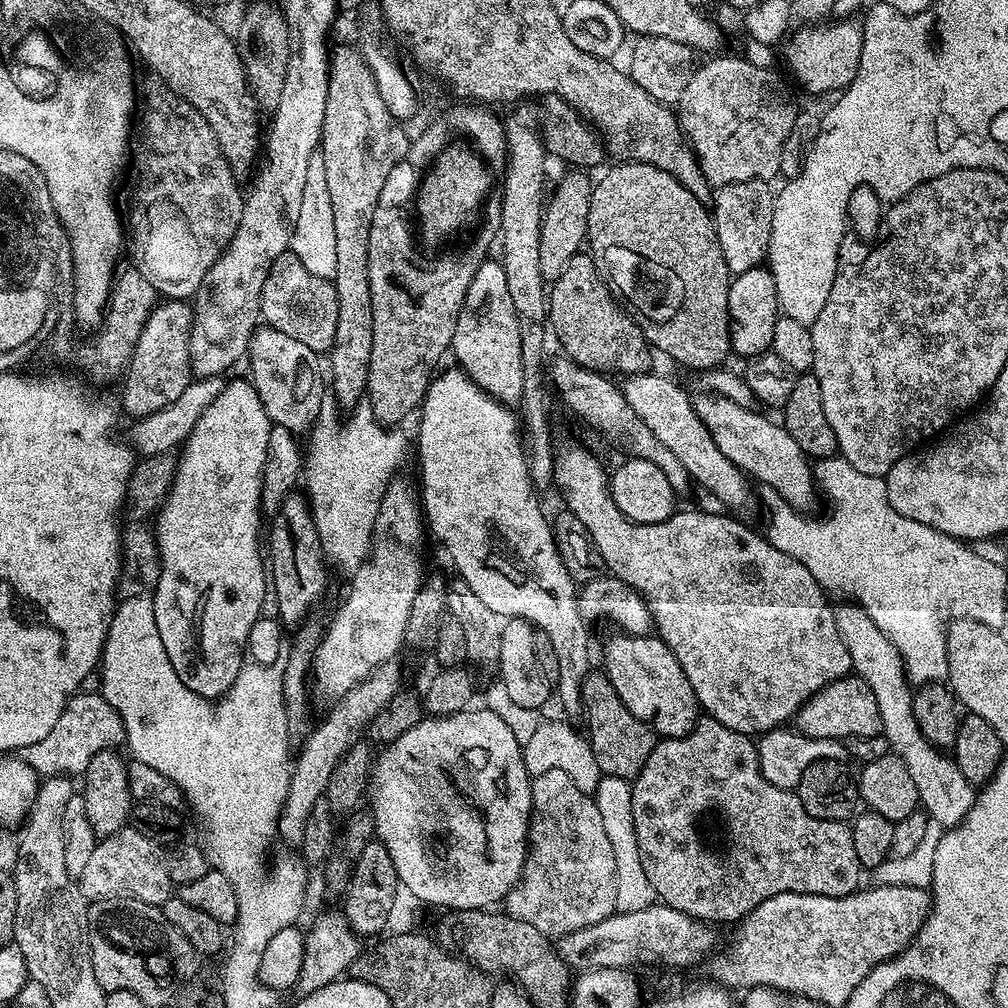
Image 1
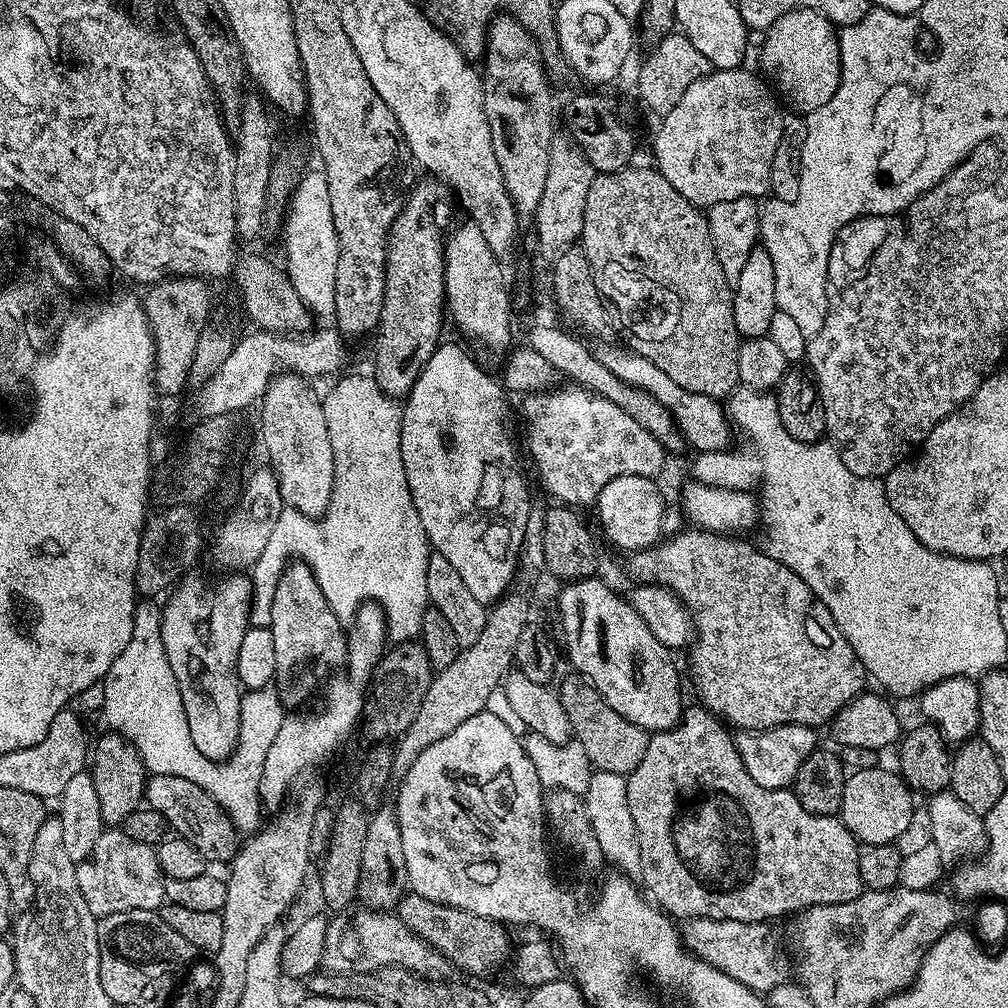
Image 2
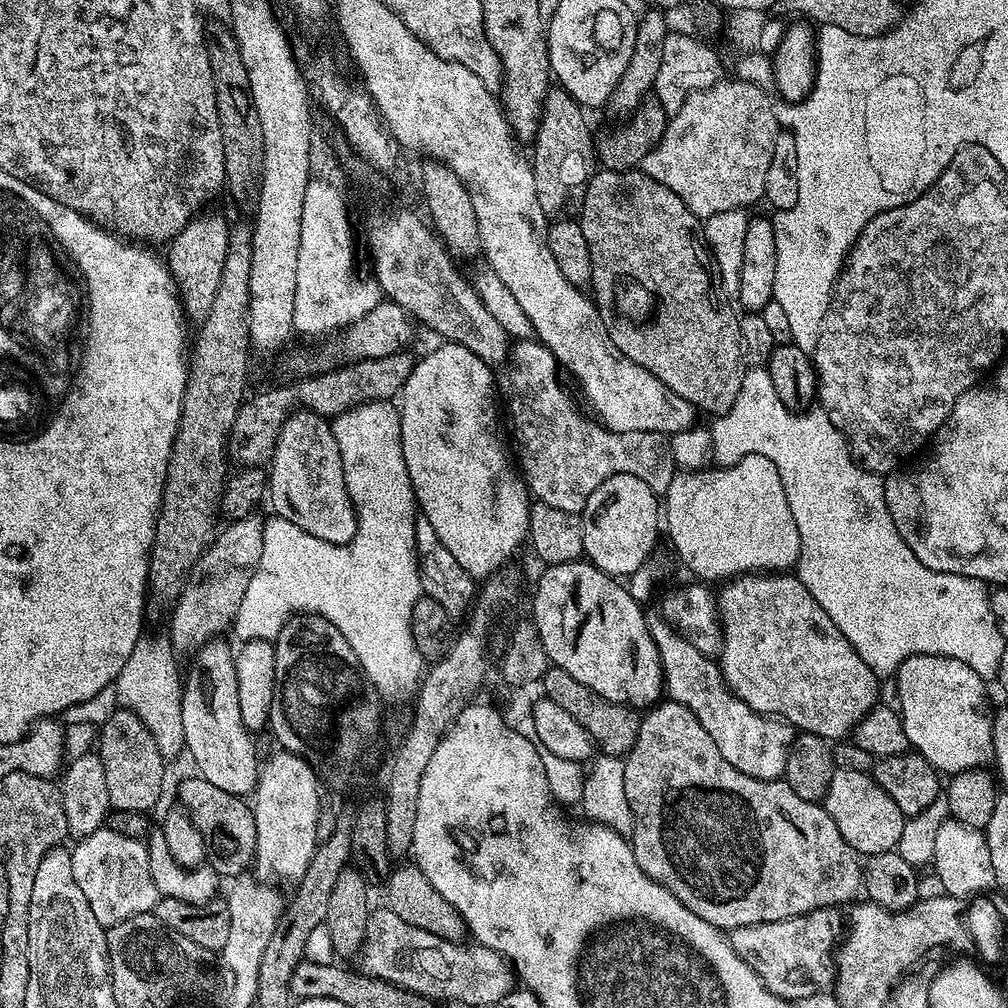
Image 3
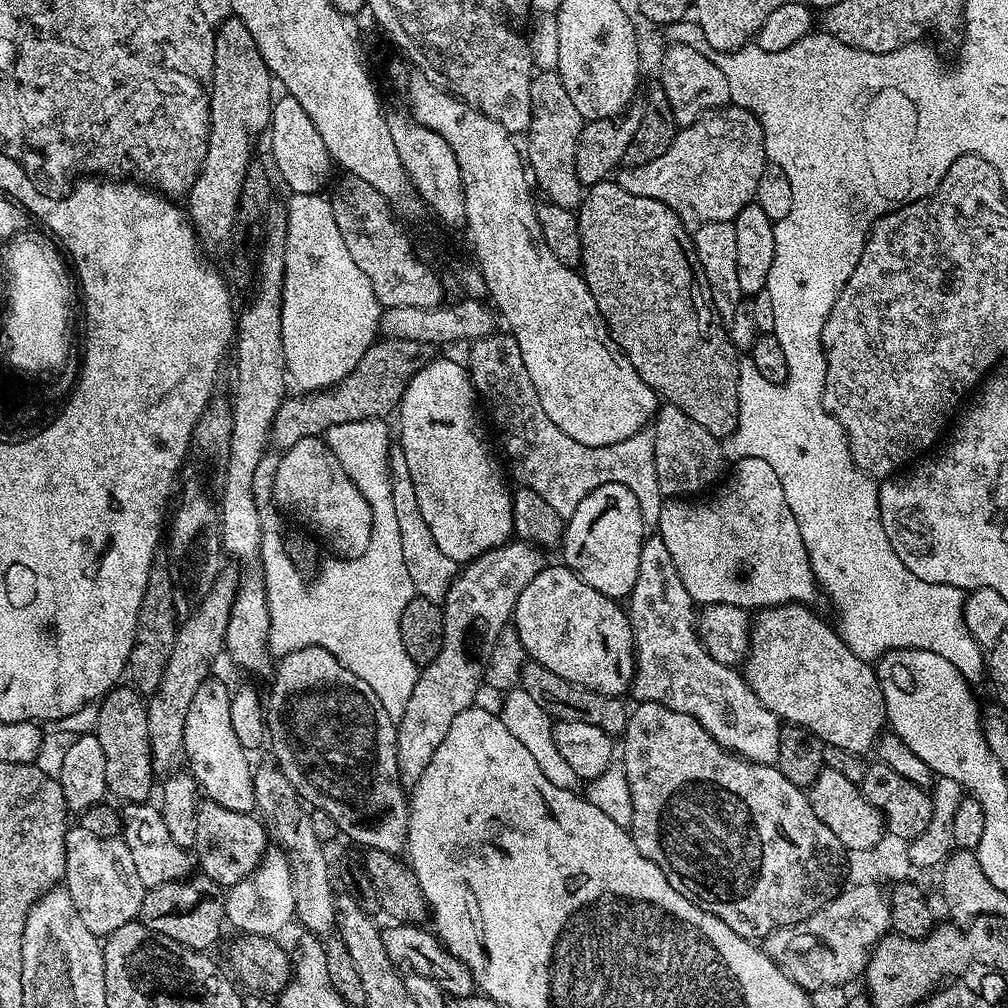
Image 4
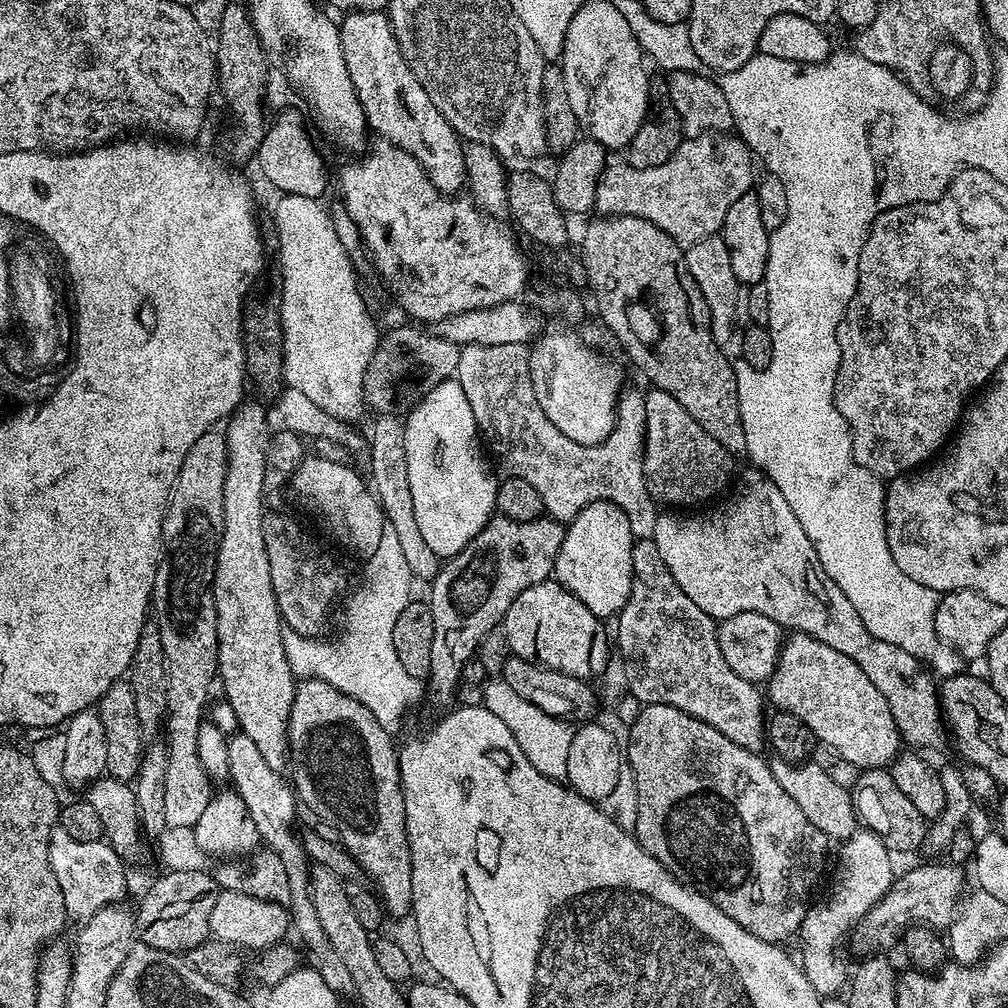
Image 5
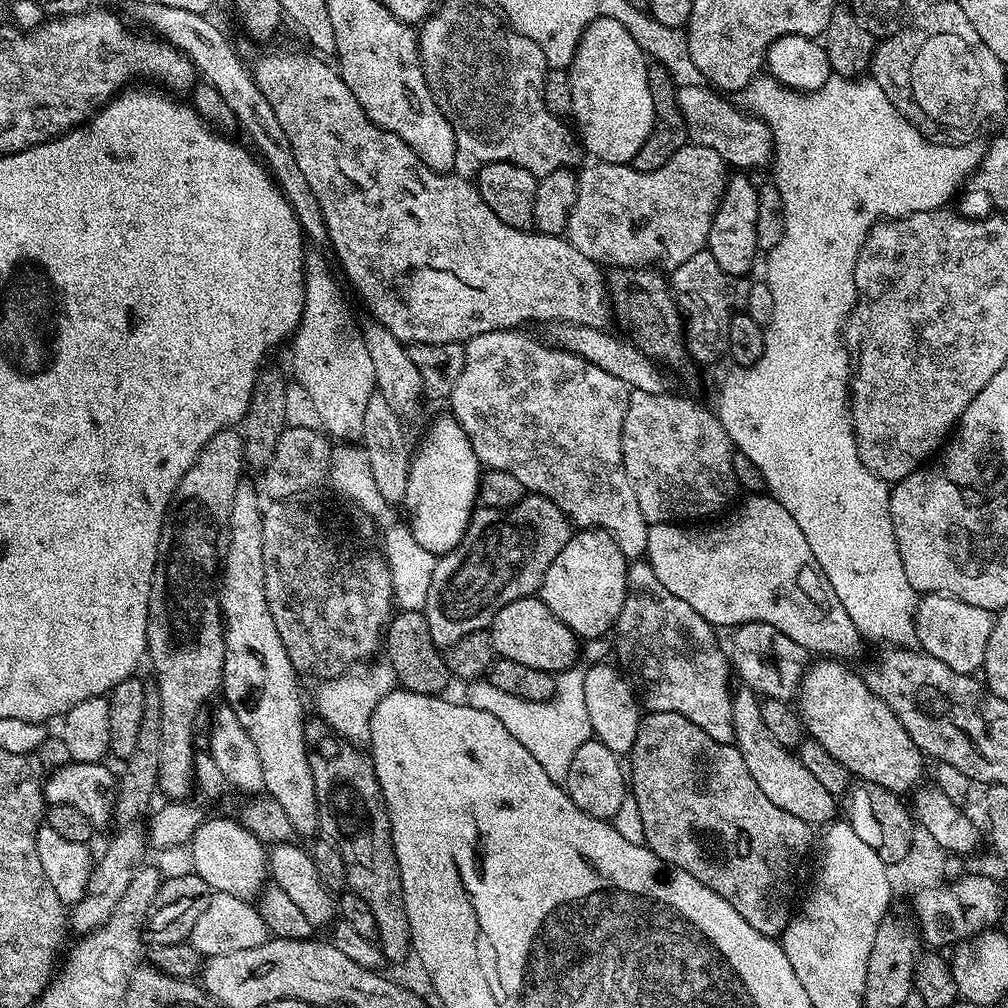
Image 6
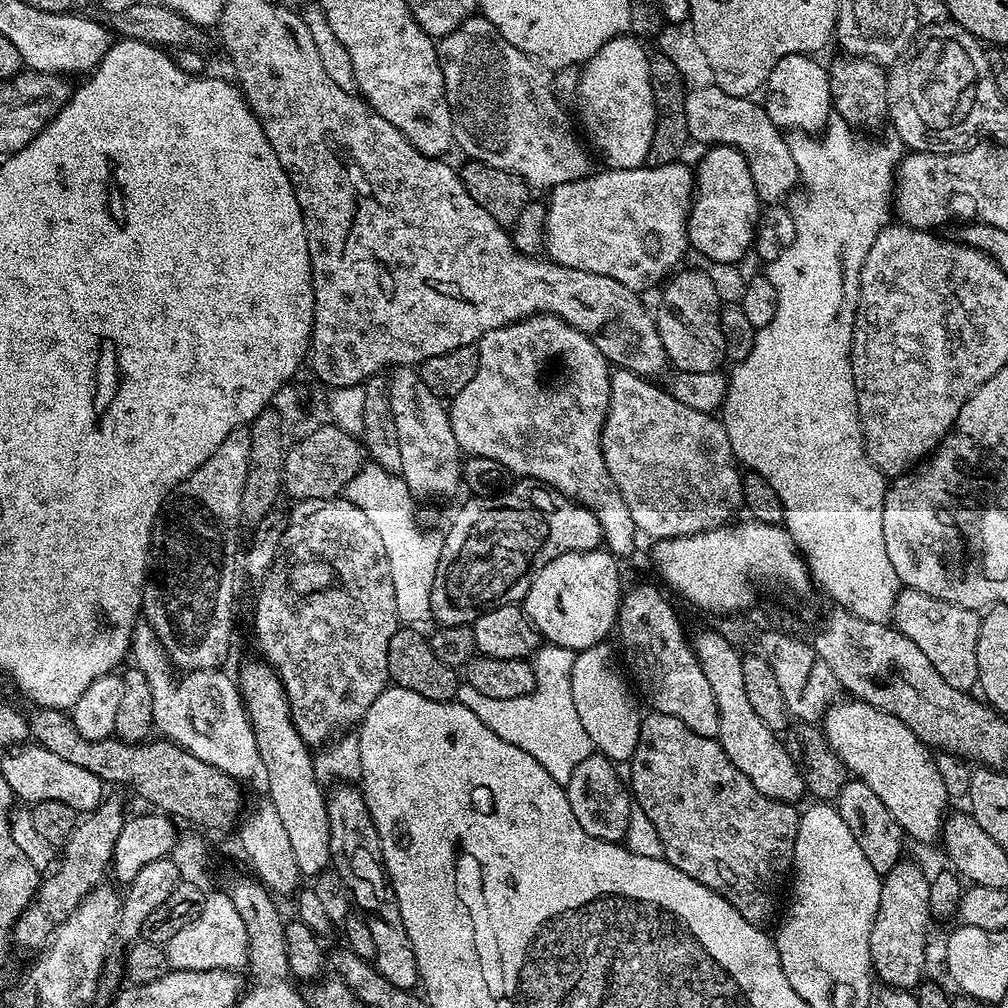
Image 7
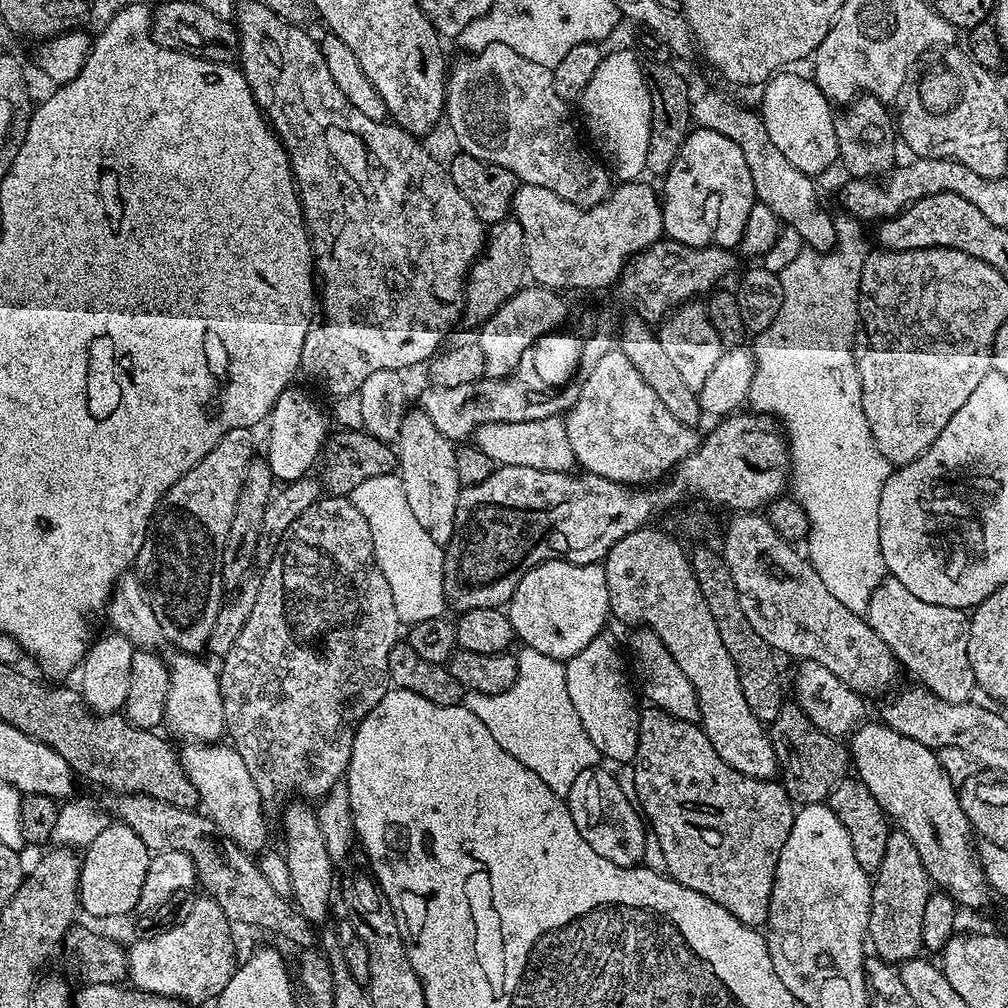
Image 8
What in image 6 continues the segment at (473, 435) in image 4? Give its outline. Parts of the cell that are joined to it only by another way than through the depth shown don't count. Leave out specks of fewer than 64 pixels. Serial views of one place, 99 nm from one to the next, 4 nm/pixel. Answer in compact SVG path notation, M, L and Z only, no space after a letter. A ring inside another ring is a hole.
M451 414L440 416L411 453L410 482L402 508L408 511L406 523L414 534L414 542L430 550L438 558L454 550L478 507L482 465L474 454L470 438Z

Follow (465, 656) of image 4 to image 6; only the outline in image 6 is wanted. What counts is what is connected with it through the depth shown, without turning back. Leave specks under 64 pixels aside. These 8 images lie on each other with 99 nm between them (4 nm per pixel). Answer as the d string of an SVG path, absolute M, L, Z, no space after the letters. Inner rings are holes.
M526 494L513 508L477 507L458 546L437 559L434 574L430 577L430 594L426 594L423 613L430 626L430 638L434 638L436 647L443 650L454 646L454 642L466 634L485 631L502 606L523 596L539 593L546 570L550 570L550 562L562 554L562 546L570 542L572 535L572 521L545 496Z

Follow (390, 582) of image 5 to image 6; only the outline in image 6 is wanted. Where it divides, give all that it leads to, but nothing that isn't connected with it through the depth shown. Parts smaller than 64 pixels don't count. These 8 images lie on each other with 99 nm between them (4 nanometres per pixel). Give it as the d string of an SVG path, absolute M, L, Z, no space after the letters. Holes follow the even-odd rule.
M369 663L367 666L353 666L340 676L335 677L331 682L317 683L320 685L316 688L316 708L320 711L317 712L319 719L323 720L335 735L347 740L349 744L357 746L367 745L370 738L370 718L374 714L378 702L382 702L382 698L386 698L386 694L397 691L398 688L396 675L388 663L371 664Z

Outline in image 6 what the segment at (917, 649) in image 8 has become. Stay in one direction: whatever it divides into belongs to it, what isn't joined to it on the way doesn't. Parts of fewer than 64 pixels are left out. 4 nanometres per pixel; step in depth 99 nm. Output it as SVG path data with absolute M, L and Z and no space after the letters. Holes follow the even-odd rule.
M943 592L924 594L916 606L916 644L938 658L938 662L946 662L950 670L971 676L983 669L993 619L993 613L982 606L970 606L970 602L945 596Z

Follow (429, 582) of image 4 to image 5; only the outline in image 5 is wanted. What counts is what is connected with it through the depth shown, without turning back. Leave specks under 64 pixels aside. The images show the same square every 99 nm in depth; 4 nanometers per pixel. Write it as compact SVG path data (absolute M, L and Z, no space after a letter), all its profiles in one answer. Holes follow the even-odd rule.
M380 414L375 417L372 429L366 432L366 457L368 456L368 472L370 487L378 497L380 509L384 511L387 527L398 534L398 542L402 545L402 554L406 557L406 566L410 566L413 577L417 581L430 582L439 574L442 567L441 557L426 546L422 533L418 530L418 522L414 519L414 502L410 499L410 477L406 474L406 434L404 420L396 414Z

